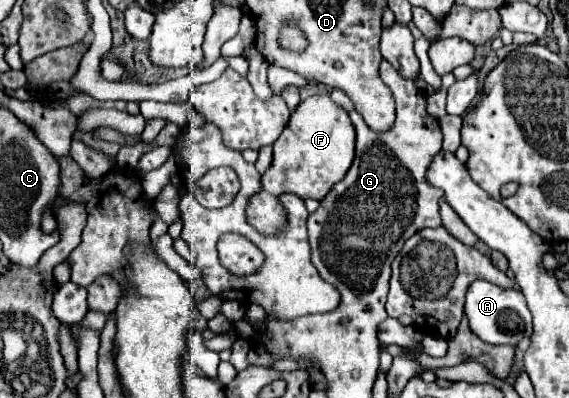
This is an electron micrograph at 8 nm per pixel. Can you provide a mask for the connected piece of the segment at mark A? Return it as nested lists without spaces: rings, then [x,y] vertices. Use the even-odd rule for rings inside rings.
[[[476,280],[466,292],[464,312],[470,322],[470,330],[484,342],[516,346],[522,338],[532,336],[532,314],[528,310],[524,294],[516,290],[504,290],[492,282]]]

